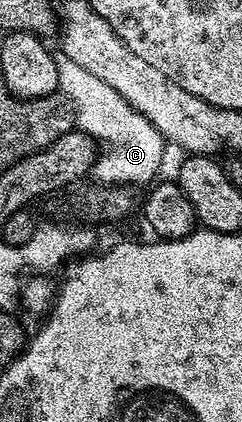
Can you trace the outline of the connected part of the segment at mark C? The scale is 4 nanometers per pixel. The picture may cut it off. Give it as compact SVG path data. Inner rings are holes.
M59 50L53 54L54 65L57 68L58 82L60 93L66 95L73 102L75 106L75 121L76 129L78 131L86 133L90 138L103 142L107 151L103 151L96 157L95 163L92 165L93 176L101 181L105 186L110 185L128 185L138 186L137 184L145 182L150 183L155 177L153 177L159 170L163 156L165 154L165 147L167 147L166 140L163 139L163 135L157 131L156 127L144 115L141 115L135 108L129 106L121 94L117 94L111 86L101 81L101 78L94 77L90 74L89 70L84 70L81 66L77 65L77 62L73 62L68 55L65 55L63 51Z

